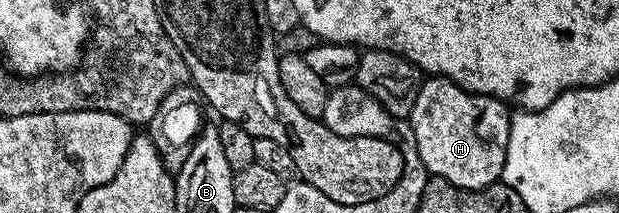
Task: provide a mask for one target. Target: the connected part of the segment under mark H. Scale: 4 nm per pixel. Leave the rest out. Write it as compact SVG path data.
M424 78L409 122L417 141L417 153L431 175L458 187L481 189L500 182L509 145L512 112L492 95L478 95L453 81Z

